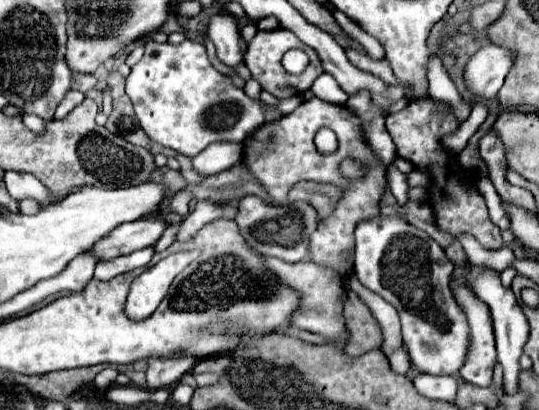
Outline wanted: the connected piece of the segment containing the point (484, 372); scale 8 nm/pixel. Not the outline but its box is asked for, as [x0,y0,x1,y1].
[451,278,497,386]

